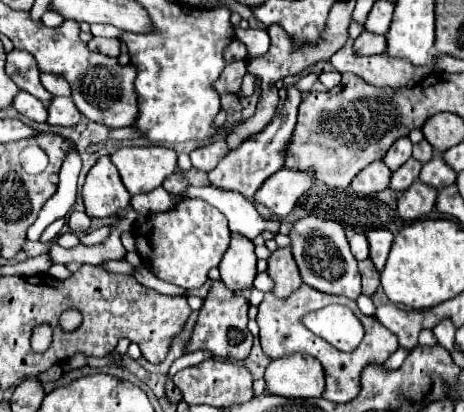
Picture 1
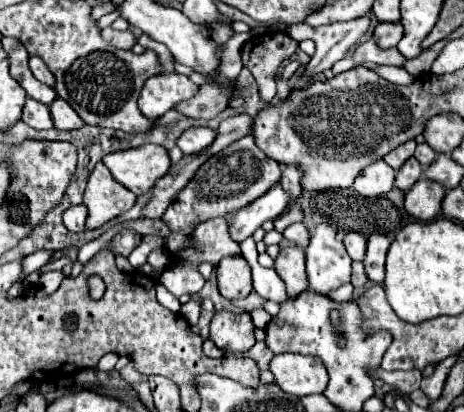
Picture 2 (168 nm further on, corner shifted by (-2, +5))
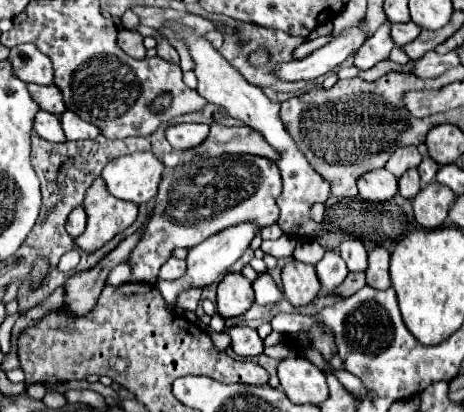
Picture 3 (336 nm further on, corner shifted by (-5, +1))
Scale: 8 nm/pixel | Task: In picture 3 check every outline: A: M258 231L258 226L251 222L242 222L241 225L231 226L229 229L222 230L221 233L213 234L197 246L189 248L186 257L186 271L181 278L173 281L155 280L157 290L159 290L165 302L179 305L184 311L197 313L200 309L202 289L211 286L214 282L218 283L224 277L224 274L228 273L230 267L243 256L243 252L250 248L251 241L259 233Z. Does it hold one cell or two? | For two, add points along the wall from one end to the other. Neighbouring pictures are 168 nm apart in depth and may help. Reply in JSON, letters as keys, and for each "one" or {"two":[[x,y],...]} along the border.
{"A":{"two":[[201,289],[191,287],[184,290],[177,297],[177,304]]}}

